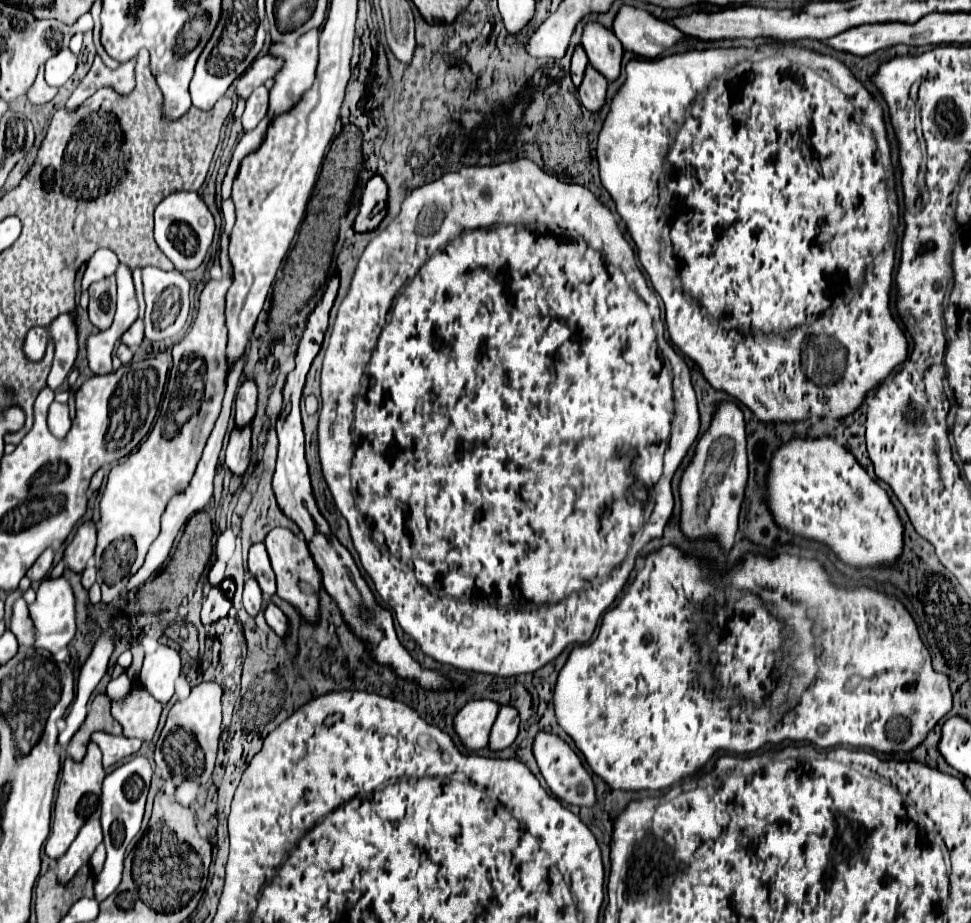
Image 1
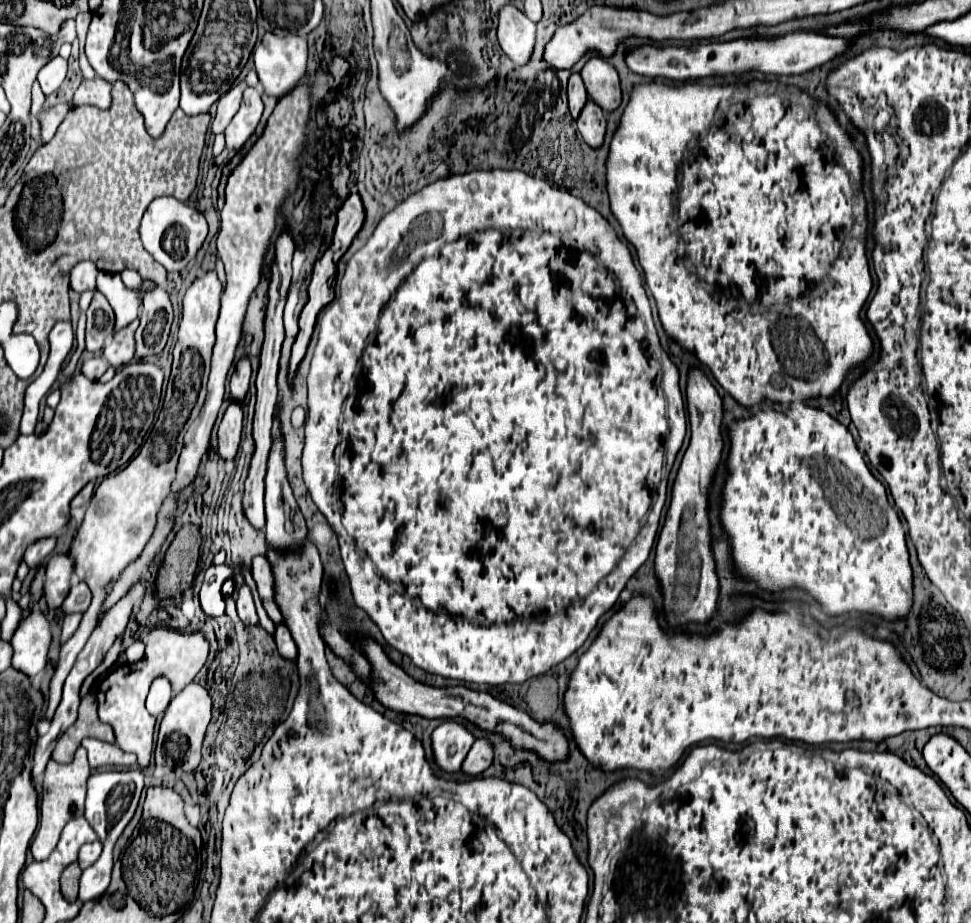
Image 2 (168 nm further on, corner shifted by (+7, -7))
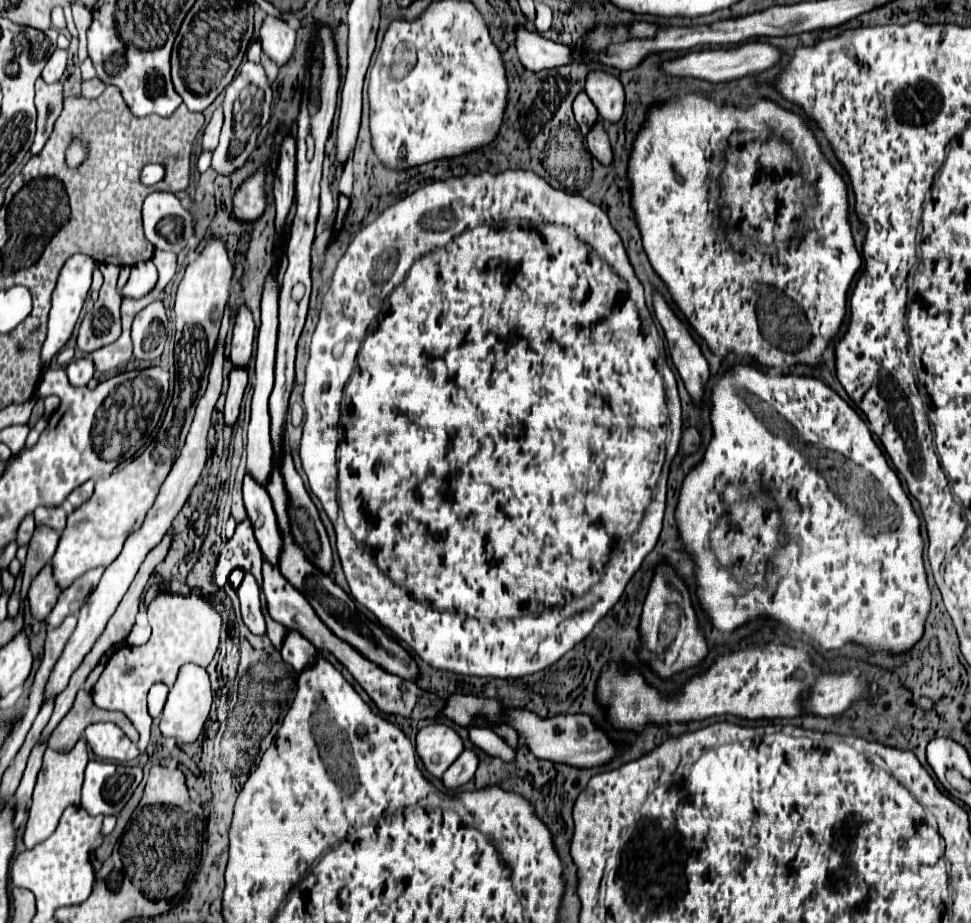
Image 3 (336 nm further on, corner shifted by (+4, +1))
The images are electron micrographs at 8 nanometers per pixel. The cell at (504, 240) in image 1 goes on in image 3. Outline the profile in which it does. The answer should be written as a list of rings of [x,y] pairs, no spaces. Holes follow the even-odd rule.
[[[506,170],[506,172],[496,174],[496,176],[492,176],[488,172],[466,174],[466,176],[460,176],[460,178],[448,178],[444,182],[438,180],[438,182],[426,184],[426,186],[418,188],[414,194],[410,194],[410,196],[402,198],[400,202],[396,202],[394,206],[386,208],[374,222],[370,222],[366,228],[362,228],[354,236],[354,240],[350,242],[346,254],[340,258],[340,262],[338,262],[338,266],[334,270],[330,290],[322,298],[320,320],[318,320],[316,330],[312,334],[310,358],[308,358],[308,366],[306,366],[304,412],[306,412],[304,414],[304,426],[302,426],[304,434],[302,434],[302,444],[300,444],[302,466],[304,466],[304,472],[308,476],[312,492],[318,496],[318,500],[322,502],[324,512],[328,514],[328,518],[332,520],[332,524],[336,528],[338,556],[340,556],[340,562],[342,562],[342,568],[344,568],[350,592],[356,598],[357,604],[366,606],[382,627],[388,628],[392,634],[396,634],[400,640],[408,644],[430,666],[440,668],[440,670],[452,670],[452,672],[458,672],[458,674],[490,676],[490,678],[520,678],[520,676],[534,674],[534,672],[540,672],[540,670],[552,666],[558,658],[562,658],[578,642],[582,642],[590,634],[590,630],[596,626],[596,622],[608,614],[608,610],[614,606],[614,602],[618,602],[618,598],[622,596],[628,580],[634,576],[634,572],[640,568],[642,560],[652,552],[658,541],[666,507],[669,468],[678,451],[682,437],[682,409],[681,402],[678,400],[675,374],[670,370],[670,366],[666,364],[664,342],[658,336],[658,330],[654,326],[651,312],[646,306],[644,288],[640,284],[639,279],[634,276],[634,270],[632,270],[632,266],[628,262],[624,244],[622,244],[620,236],[616,234],[616,230],[610,226],[610,220],[608,220],[606,212],[602,208],[598,208],[596,204],[584,200],[580,194],[562,194],[562,190],[552,188],[538,174],[526,172],[526,170]],[[598,256],[602,256],[608,264],[612,264],[612,270]],[[392,268],[394,268],[394,272],[392,272]],[[378,300],[380,300],[380,308],[378,308]],[[357,356],[358,362],[356,362]],[[354,362],[356,362],[356,366],[354,366]],[[353,370],[354,374],[352,374]],[[348,378],[350,378],[350,382],[348,382]],[[662,378],[666,382],[666,400],[664,400]],[[344,384],[346,384],[346,398],[344,398]],[[342,400],[344,400],[346,408],[342,412],[342,418],[344,418],[342,420],[344,438],[340,442],[338,430]],[[666,406],[668,410],[666,410]],[[668,414],[670,423],[668,423]],[[668,426],[671,432],[671,439],[666,446]],[[338,444],[340,444],[340,464],[338,464],[337,472],[336,448],[338,448]],[[664,456],[666,456],[665,463]],[[662,464],[664,464],[663,469]],[[660,470],[662,470],[661,477]],[[658,478],[660,478],[659,482]],[[656,484],[658,486],[654,492]],[[336,492],[338,492],[338,496],[336,496]],[[648,504],[650,504],[649,507]],[[338,510],[342,510],[342,518],[344,518],[342,524],[346,524],[346,526],[340,526],[336,522],[338,520]],[[644,510],[646,510],[646,514],[644,514]],[[642,514],[644,514],[643,519]],[[638,522],[640,522],[640,526],[638,526]],[[354,538],[358,538],[358,542]],[[438,610],[442,610],[442,612],[438,612]],[[446,612],[452,612],[452,614],[446,614]],[[458,614],[462,614],[464,618],[458,616]],[[522,614],[526,614],[526,616],[522,616]],[[518,616],[522,616],[522,618],[518,618]]]

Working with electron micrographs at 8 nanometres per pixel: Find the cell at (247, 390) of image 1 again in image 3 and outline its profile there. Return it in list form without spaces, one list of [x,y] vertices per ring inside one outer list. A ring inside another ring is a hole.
[[[246,304],[238,308],[234,330],[232,330],[232,354],[230,360],[234,366],[246,366],[252,356],[252,342],[254,342],[254,320],[252,312]]]

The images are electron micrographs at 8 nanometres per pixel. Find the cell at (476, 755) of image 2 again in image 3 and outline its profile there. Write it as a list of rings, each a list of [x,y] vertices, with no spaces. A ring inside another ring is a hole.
[[[464,750],[454,762],[452,766],[444,772],[442,776],[442,782],[446,788],[454,790],[454,788],[460,788],[462,784],[466,784],[474,772],[478,768],[478,756],[474,754],[474,750]]]

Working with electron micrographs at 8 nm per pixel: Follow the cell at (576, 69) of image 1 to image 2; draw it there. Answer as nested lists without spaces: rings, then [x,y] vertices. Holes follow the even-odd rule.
[[[579,74],[569,76],[569,86],[567,86],[567,98],[569,98],[569,112],[573,118],[579,116],[585,100],[587,100],[587,90]]]

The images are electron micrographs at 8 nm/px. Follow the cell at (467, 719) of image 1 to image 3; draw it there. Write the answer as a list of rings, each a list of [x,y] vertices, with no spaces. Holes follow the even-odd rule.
[[[428,724],[416,734],[416,756],[434,778],[442,778],[446,768],[462,754],[462,750],[464,742],[446,724]]]

